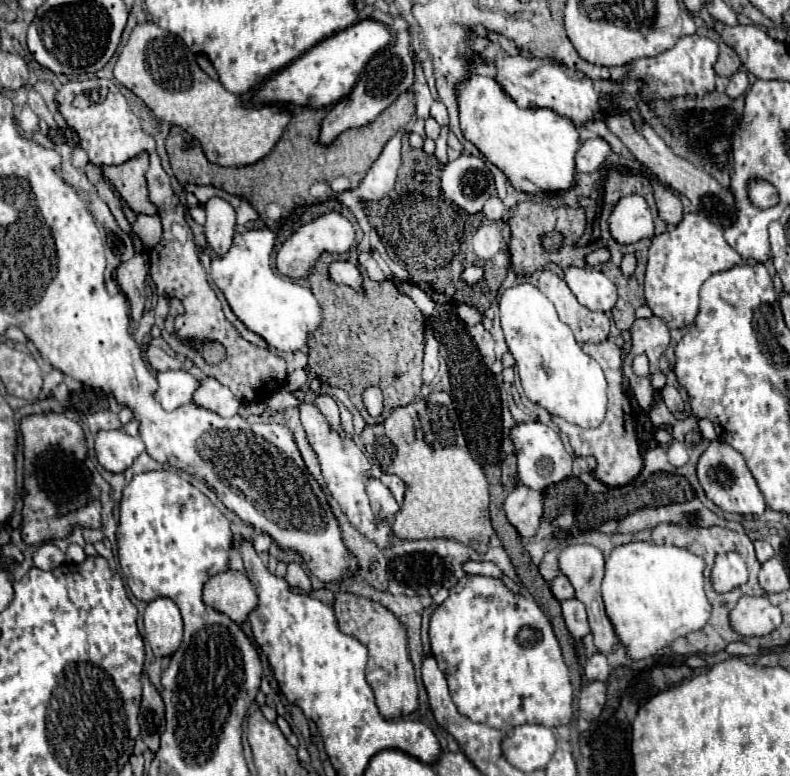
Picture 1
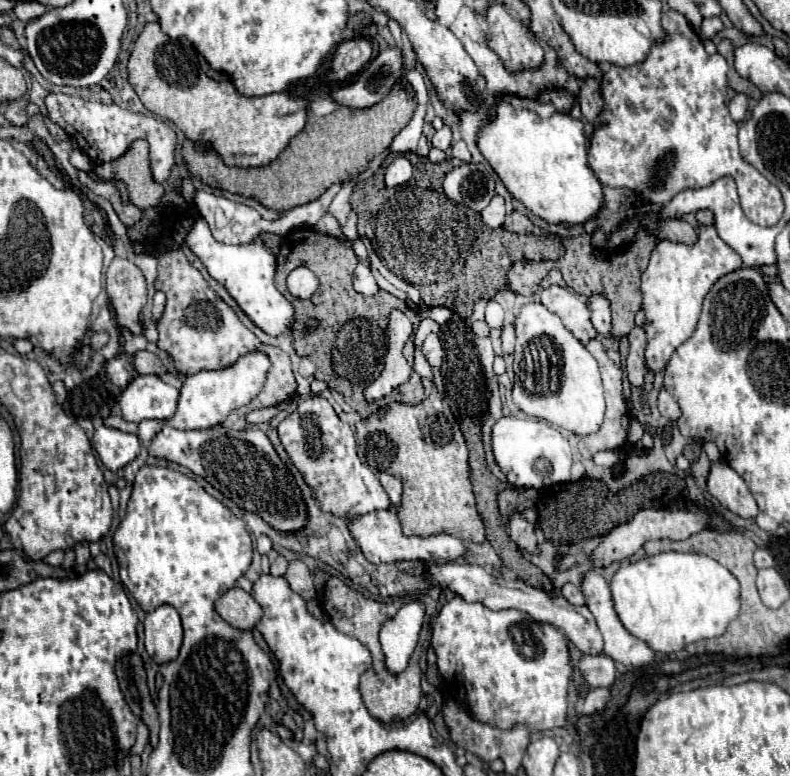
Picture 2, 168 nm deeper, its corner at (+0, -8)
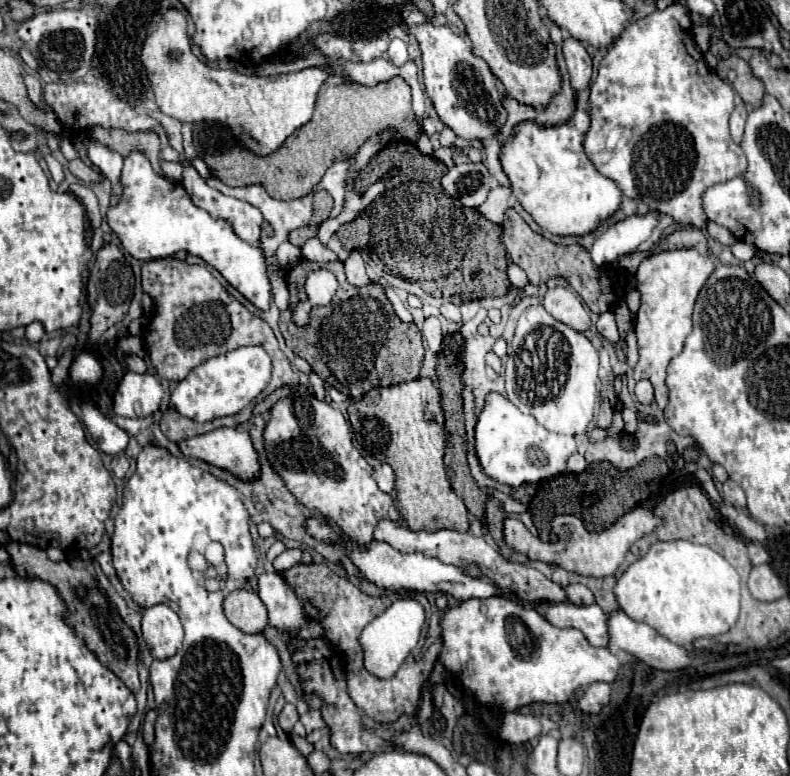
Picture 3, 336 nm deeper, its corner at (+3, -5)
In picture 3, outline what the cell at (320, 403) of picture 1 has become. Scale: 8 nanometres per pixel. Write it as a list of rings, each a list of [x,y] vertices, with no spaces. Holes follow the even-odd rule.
[[[297,388],[271,408],[263,440],[273,470],[297,500],[309,500],[311,510],[331,518],[347,536],[355,536],[359,544],[367,544],[373,538],[375,526],[387,516],[393,500],[391,494],[379,490],[373,480],[373,468],[353,446],[351,426],[337,408],[317,400],[305,388]]]

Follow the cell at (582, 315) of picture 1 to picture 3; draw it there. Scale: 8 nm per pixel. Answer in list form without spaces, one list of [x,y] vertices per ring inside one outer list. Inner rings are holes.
[[[570,285],[549,288],[543,298],[543,306],[553,318],[577,332],[585,332],[591,326],[589,310],[583,306],[582,298]]]

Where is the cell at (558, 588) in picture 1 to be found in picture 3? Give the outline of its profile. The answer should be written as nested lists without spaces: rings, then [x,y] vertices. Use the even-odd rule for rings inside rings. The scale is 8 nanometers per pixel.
[[[569,584],[565,588],[565,592],[567,592],[567,598],[569,598],[571,604],[577,604],[577,606],[581,606],[581,604],[595,604],[593,592],[587,586],[583,586],[583,584]]]

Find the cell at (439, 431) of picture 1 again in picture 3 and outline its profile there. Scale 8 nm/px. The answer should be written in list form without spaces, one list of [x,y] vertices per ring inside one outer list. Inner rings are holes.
[[[417,378],[389,388],[371,388],[359,402],[349,404],[349,422],[355,440],[365,452],[387,462],[395,472],[397,510],[409,530],[435,532],[451,528],[457,532],[469,530],[469,516],[463,500],[453,492],[445,464],[445,430],[441,396],[429,378]]]

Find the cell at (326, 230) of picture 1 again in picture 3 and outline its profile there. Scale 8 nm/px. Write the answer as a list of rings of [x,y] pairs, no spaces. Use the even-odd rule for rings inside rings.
[[[133,150],[123,158],[119,184],[123,186],[123,194],[115,206],[109,206],[107,224],[119,236],[121,246],[133,258],[147,262],[171,256],[185,248],[189,254],[197,254],[207,264],[217,268],[221,276],[257,308],[269,308],[271,284],[267,276],[263,248],[251,246],[249,242],[241,240],[227,220],[213,218],[207,210],[195,206],[187,190],[181,184],[175,184],[173,180],[155,174],[149,158],[139,150]]]

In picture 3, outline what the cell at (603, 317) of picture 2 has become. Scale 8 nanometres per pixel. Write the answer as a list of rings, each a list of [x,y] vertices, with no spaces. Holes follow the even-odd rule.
[[[603,312],[603,314],[599,314],[599,320],[597,320],[595,326],[597,326],[599,334],[605,336],[609,342],[619,340],[619,332],[617,332],[617,324],[615,324],[613,312]]]

